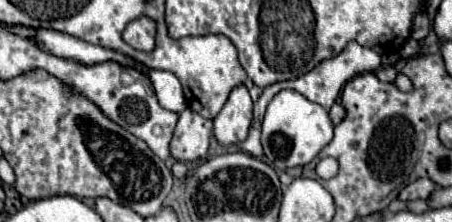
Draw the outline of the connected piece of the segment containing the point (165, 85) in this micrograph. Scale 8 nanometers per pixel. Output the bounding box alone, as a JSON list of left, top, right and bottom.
[148,70,186,112]

